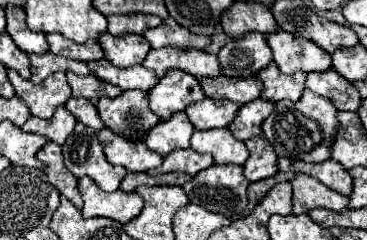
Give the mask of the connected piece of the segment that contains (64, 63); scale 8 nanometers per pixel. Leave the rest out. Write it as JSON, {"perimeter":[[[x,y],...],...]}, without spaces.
{"perimeter":[[[51,52],[47,54],[29,54],[29,60],[31,60],[31,82],[33,84],[39,84],[43,82],[49,74],[61,70],[61,72],[75,72],[75,74],[81,74],[81,76],[87,76],[91,74],[89,66],[85,62],[79,62],[79,60],[69,60],[69,58],[63,58],[63,56],[55,56]]]}

